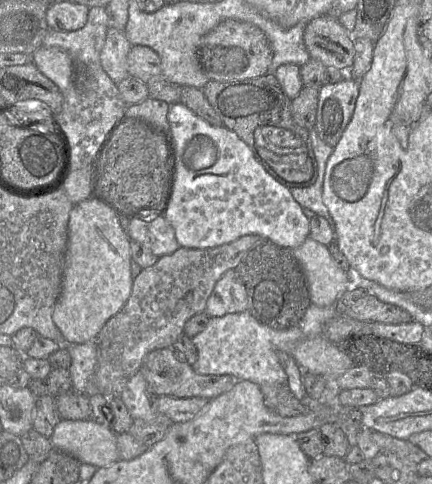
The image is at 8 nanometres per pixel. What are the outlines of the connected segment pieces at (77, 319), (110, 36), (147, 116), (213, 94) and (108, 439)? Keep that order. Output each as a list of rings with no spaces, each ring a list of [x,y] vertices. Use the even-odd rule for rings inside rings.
[[[86,199],[73,205],[68,222],[61,292],[52,314],[54,323],[68,342],[80,344],[96,341],[105,323],[126,304],[134,280],[131,276],[130,241],[126,232],[126,221],[122,221],[105,204]]]
[[[108,28],[100,60],[103,70],[116,84],[130,77],[127,57],[131,47],[132,45],[126,38],[125,32]]]
[[[147,98],[145,101],[127,105],[126,117],[134,118],[141,124],[147,124],[157,133],[169,136],[168,112],[170,105],[164,101]]]
[[[273,74],[236,80],[236,81],[210,81],[202,91],[208,102],[219,115],[222,124],[235,132],[252,150],[256,160],[278,182],[288,188],[308,187],[318,178],[318,163],[313,152],[309,131],[298,125],[292,116],[292,100],[285,94],[279,81]]]
[[[61,419],[49,439],[54,449],[97,468],[119,460],[117,435],[93,420]]]

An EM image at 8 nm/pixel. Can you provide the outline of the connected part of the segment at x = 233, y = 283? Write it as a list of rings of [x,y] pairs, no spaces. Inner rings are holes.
[[[230,269],[215,284],[204,312],[212,318],[246,310],[247,294],[244,285],[236,270]]]

